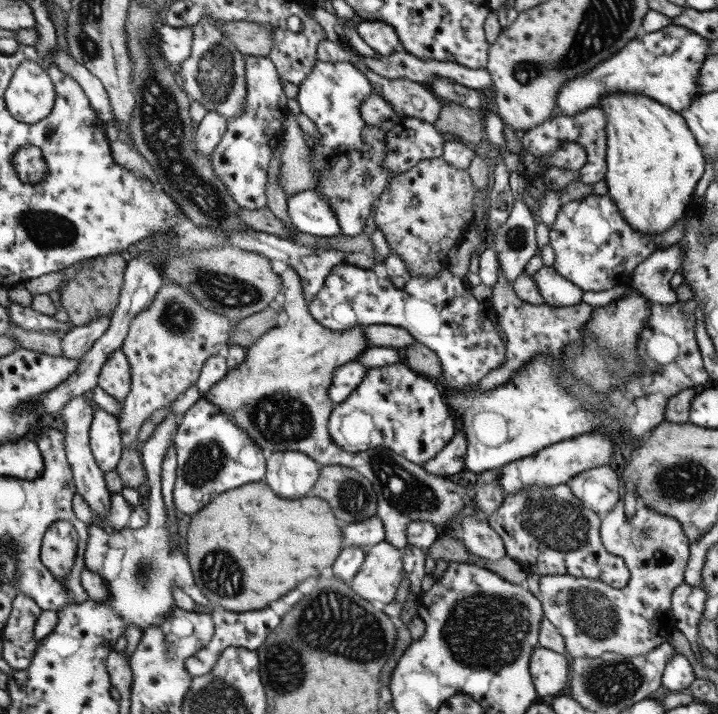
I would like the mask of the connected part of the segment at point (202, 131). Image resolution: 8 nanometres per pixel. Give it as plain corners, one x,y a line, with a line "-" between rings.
208,111
200,124
196,126
193,136
196,150
202,154
211,154
226,132
227,122
226,117
220,113

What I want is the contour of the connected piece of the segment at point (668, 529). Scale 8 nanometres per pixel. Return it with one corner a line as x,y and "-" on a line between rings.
624,500
616,509
601,518
600,537
606,551
622,557
630,572
629,582
622,589
600,582
569,575
540,576
540,600
545,617
564,637
567,654
571,657
597,658
608,652
636,657
650,653
670,640
677,626
671,609
671,596
674,589
684,583
684,572
690,558
689,541
676,518
658,514
644,505
638,505
633,518
626,520

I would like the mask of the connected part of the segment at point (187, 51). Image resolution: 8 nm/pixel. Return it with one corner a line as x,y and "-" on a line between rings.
160,24
156,31
158,31
158,39
160,39
160,51
170,65
181,65
190,58
192,42
194,42
190,27
175,28

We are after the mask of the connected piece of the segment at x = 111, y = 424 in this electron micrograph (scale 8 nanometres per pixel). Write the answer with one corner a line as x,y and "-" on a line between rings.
94,406
89,437
91,451
100,470
105,474
114,471
124,449
118,418

